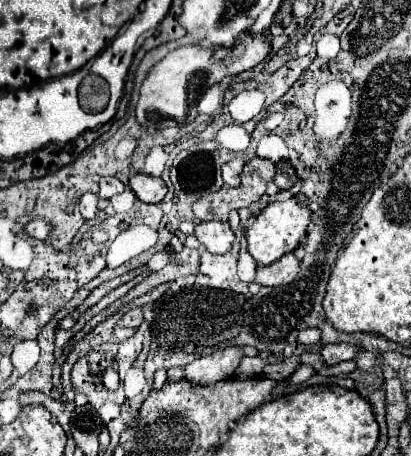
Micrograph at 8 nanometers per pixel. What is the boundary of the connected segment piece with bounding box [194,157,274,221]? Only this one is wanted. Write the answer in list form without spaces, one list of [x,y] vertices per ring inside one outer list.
[[[252,157],[244,165],[242,183],[238,187],[224,185],[220,191],[200,197],[194,203],[194,213],[200,221],[228,221],[228,213],[232,209],[238,211],[258,201],[270,179],[274,179],[274,163],[270,159]]]

